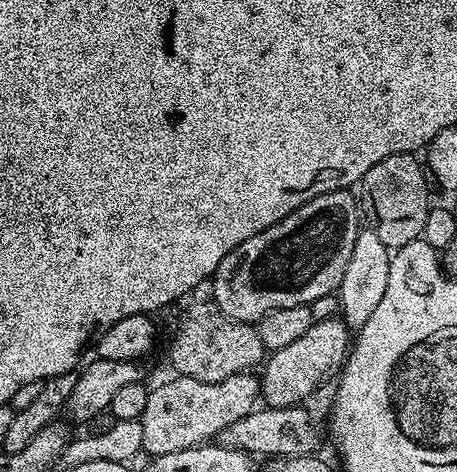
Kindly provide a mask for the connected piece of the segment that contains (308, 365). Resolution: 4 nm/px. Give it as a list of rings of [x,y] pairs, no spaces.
[[[342,318],[312,322],[299,340],[266,356],[261,367],[262,402],[267,407],[294,407],[307,401],[303,399],[309,398],[322,383],[330,384],[342,371],[352,342],[352,332]]]

